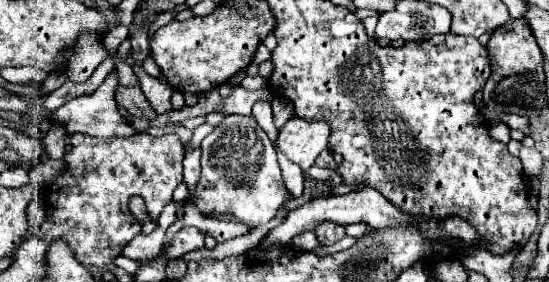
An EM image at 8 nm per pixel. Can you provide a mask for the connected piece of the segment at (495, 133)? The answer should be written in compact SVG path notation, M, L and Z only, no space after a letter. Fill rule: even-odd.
M494 120L494 122L490 124L490 136L492 136L494 140L502 142L502 144L508 144L508 142L510 142L510 128L506 128L506 124Z

